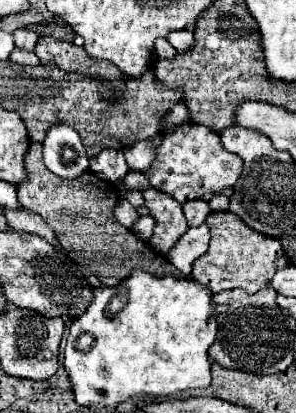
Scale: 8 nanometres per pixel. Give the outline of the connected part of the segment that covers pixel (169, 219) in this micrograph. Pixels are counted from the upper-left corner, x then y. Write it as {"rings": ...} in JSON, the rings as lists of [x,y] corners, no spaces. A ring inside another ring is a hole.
{"rings":[[[148,189],[144,193],[144,199],[146,207],[150,209],[150,215],[156,219],[156,229],[150,239],[150,245],[154,247],[154,251],[166,255],[170,247],[188,231],[182,203],[158,189]]]}

